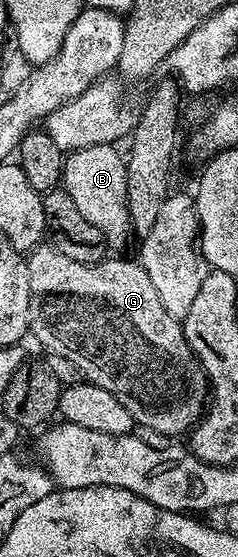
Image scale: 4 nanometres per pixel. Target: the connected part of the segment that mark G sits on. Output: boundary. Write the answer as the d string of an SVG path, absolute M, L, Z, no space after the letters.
M40 246L34 249L26 257L27 272L31 275L29 278L31 297L29 298L29 318L27 319L30 335L32 337L35 335L35 340L44 348L44 353L69 358L69 362L73 362L73 366L77 366L79 373L86 377L90 383L109 390L109 394L113 394L113 398L117 398L117 402L121 402L121 406L125 406L125 410L129 410L129 414L134 418L140 429L148 428L160 437L179 438L175 436L181 435L182 432L183 435L190 433L191 429L199 423L205 411L205 405L209 400L207 374L185 338L182 323L175 320L173 314L169 314L169 310L165 310L165 306L161 306L161 297L157 295L157 290L153 286L149 274L144 270L142 263L136 262L134 259L132 259L133 261L111 259L104 258L97 264L82 264L81 262L73 262L73 258L65 258L65 254L61 254L57 249L50 246Z

